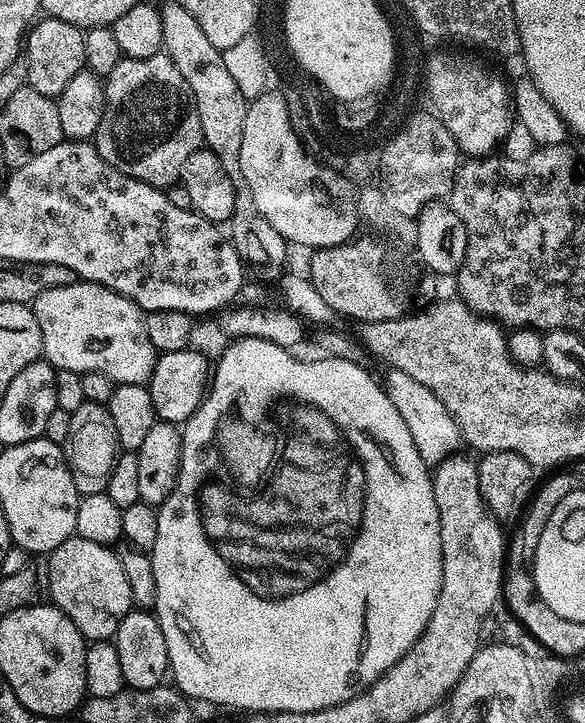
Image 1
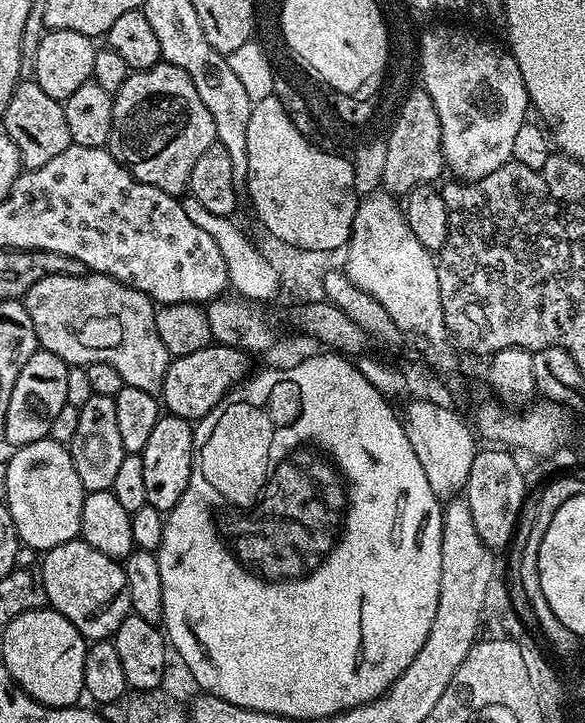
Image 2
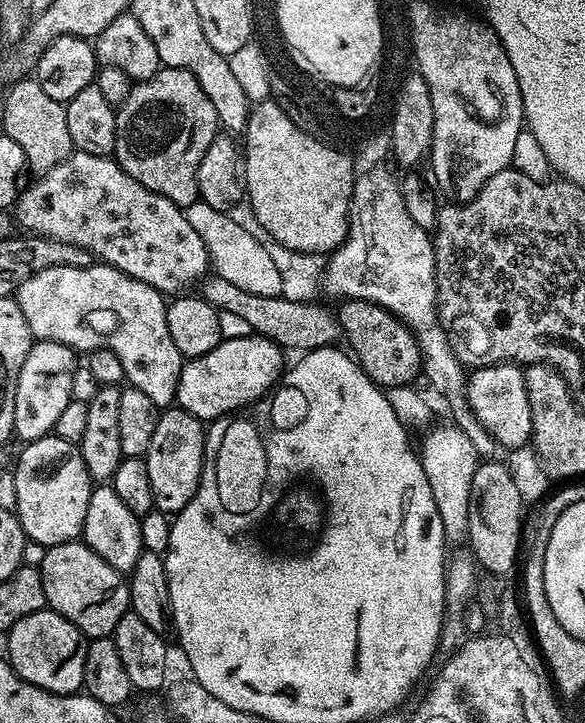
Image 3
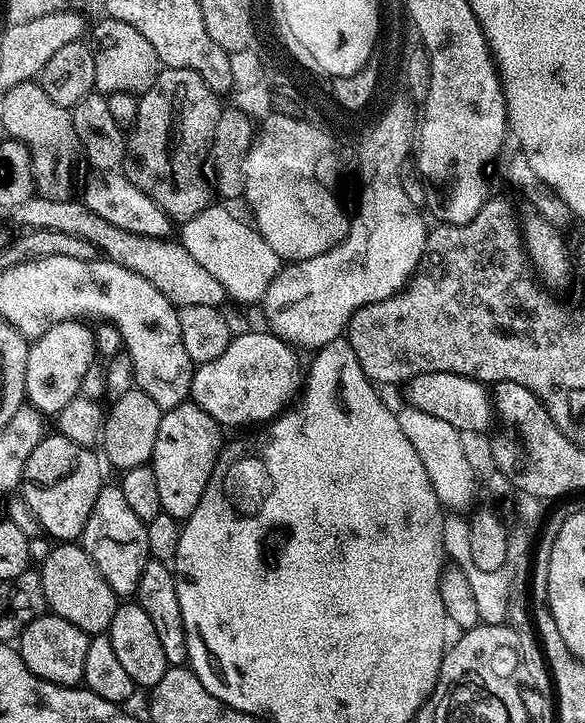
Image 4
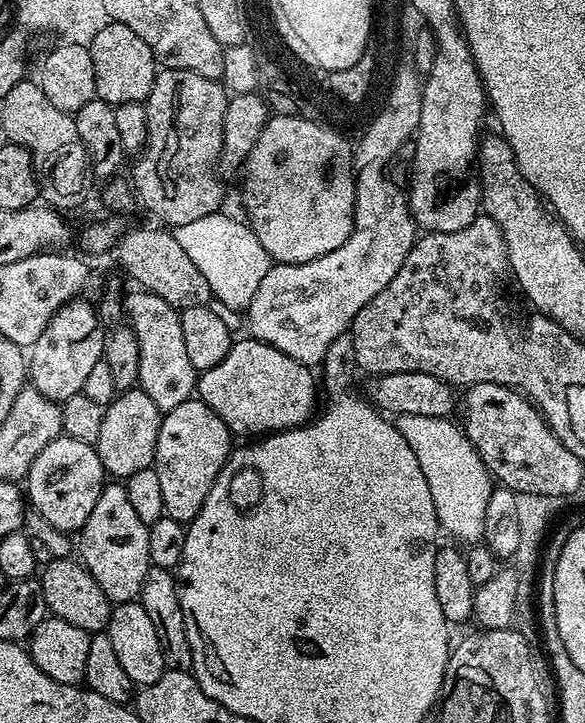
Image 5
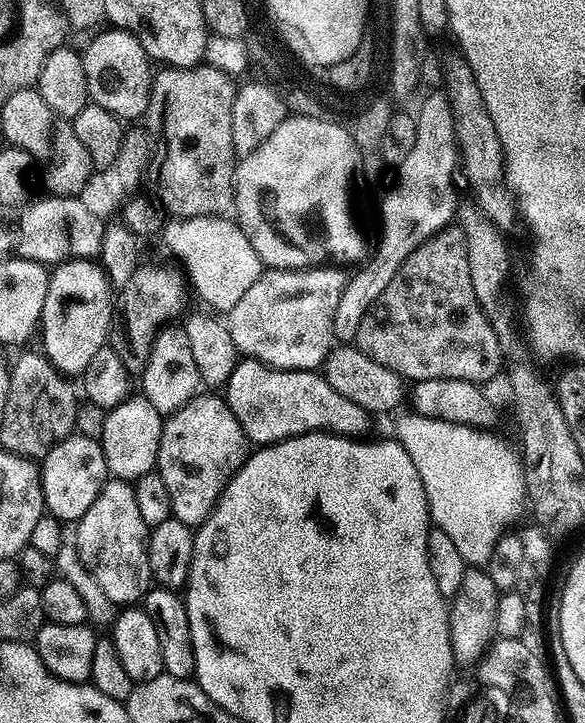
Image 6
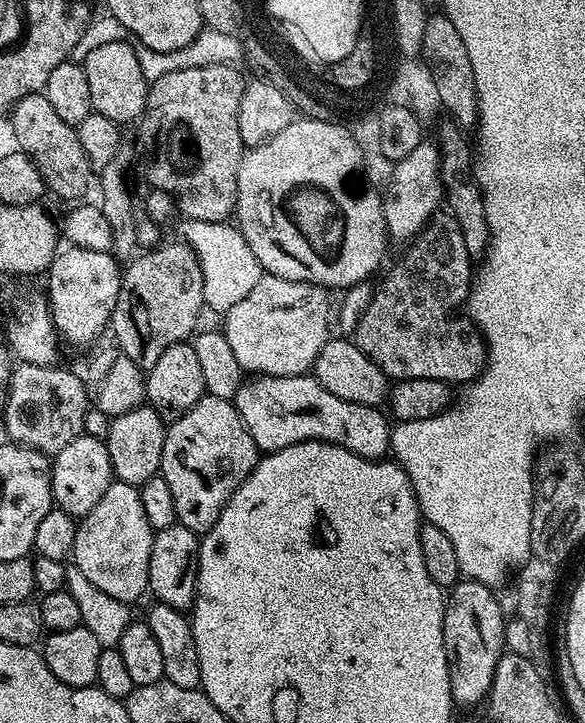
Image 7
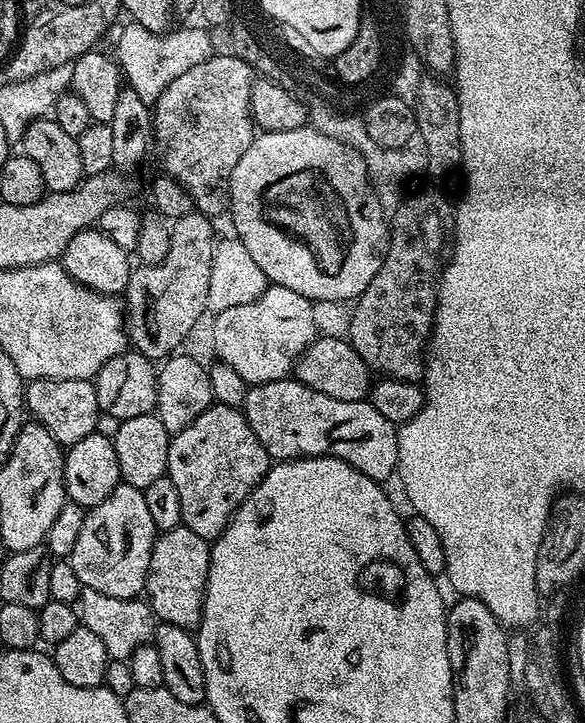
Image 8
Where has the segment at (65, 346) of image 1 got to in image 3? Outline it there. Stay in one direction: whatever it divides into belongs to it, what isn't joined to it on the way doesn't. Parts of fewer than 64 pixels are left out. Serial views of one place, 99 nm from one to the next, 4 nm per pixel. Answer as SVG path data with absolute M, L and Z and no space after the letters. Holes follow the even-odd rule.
M88 262L83 266L54 266L34 272L16 289L14 298L22 310L22 318L26 318L26 326L30 326L33 337L37 341L53 340L67 348L84 354L89 351L88 328L109 328L107 347L118 356L122 362L124 380L131 387L142 390L142 394L150 397L150 402L161 410L169 407L176 399L178 378L184 369L186 360L181 356L178 347L170 336L167 325L168 304L165 297L146 282L138 282L133 276L127 276L116 268L111 268L103 262Z

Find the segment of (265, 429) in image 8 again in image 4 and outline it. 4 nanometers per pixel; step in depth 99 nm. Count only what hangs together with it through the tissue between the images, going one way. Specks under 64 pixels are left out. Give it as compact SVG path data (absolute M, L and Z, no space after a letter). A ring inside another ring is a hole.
M249 330L241 336L233 336L218 358L195 365L191 403L206 410L206 414L221 426L229 424L236 428L239 424L271 422L289 407L301 389L302 364L300 368L293 345L273 336L271 331L263 331Z

